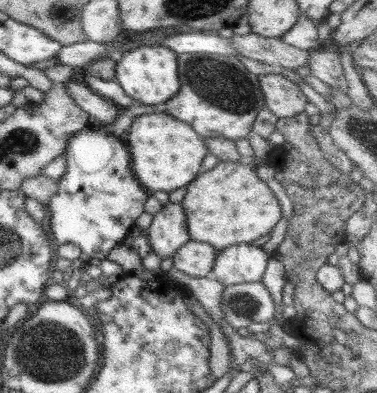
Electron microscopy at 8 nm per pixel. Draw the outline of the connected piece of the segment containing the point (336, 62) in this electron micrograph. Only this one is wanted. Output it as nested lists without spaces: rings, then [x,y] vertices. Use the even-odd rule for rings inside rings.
[[[323,49],[306,50],[311,55],[309,56],[309,63],[311,75],[319,78],[324,84],[330,88],[348,92],[348,81],[344,77],[344,69],[340,63],[340,52],[324,51]]]

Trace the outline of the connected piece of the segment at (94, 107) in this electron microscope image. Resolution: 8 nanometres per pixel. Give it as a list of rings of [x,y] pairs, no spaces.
[[[71,80],[65,83],[65,89],[84,112],[101,122],[103,128],[108,130],[111,127],[111,122],[118,116],[117,105],[97,95],[92,89]]]

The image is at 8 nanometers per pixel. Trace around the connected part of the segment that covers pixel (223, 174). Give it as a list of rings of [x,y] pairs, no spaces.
[[[220,161],[212,170],[200,173],[191,180],[185,189],[187,193],[180,203],[186,215],[190,238],[211,244],[217,250],[233,244],[251,243],[254,239],[267,236],[282,218],[278,199],[268,185],[257,176],[256,170],[247,164],[247,161]]]

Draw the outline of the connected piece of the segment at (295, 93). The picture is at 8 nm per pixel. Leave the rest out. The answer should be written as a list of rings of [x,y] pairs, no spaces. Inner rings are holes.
[[[280,71],[257,76],[265,98],[265,107],[281,118],[304,113],[307,98],[301,88]]]

